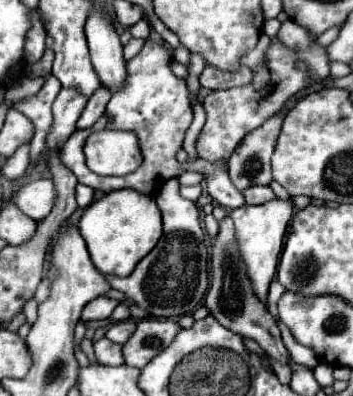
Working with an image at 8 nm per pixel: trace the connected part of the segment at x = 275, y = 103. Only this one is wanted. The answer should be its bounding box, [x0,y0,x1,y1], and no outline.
[195,35,329,161]

